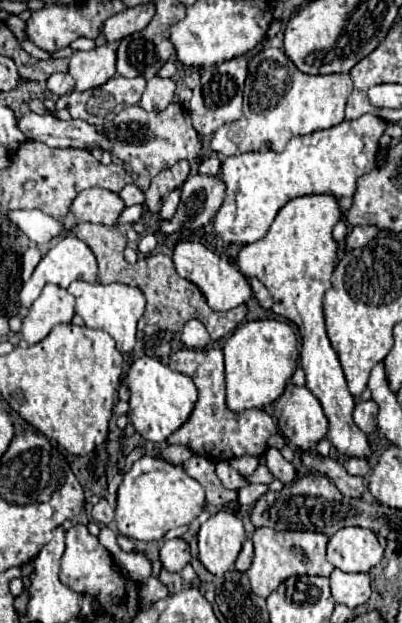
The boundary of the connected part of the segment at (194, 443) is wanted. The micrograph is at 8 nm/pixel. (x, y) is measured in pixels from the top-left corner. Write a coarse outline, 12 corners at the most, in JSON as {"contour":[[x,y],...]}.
{"contour":[[180,348],[170,368],[198,400],[168,444],[212,462],[262,456],[278,432],[258,408],[224,400],[222,350]]}

